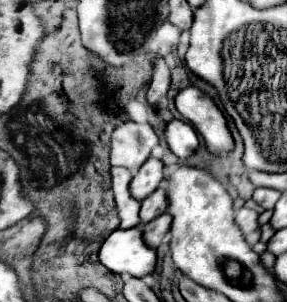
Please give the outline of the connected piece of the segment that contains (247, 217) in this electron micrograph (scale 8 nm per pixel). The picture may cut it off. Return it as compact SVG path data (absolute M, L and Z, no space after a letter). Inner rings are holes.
M241 207L237 213L235 213L235 223L239 225L245 241L249 245L255 245L259 241L259 223L257 223L257 213L253 209L247 209L247 207Z

